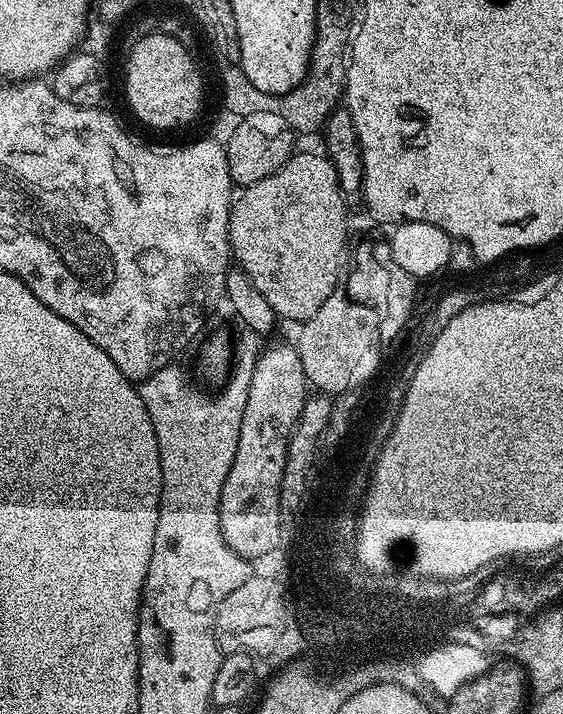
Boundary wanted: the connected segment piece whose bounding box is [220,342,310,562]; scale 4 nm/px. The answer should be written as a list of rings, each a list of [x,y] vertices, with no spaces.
[[[295,343],[272,344],[261,351],[254,366],[254,378],[250,378],[250,394],[246,397],[246,411],[242,414],[242,430],[238,436],[238,450],[220,491],[220,533],[224,544],[251,562],[280,548],[280,491],[286,470],[288,439],[296,429],[298,418],[304,409],[304,402],[310,395],[310,385],[302,370],[302,358]]]

